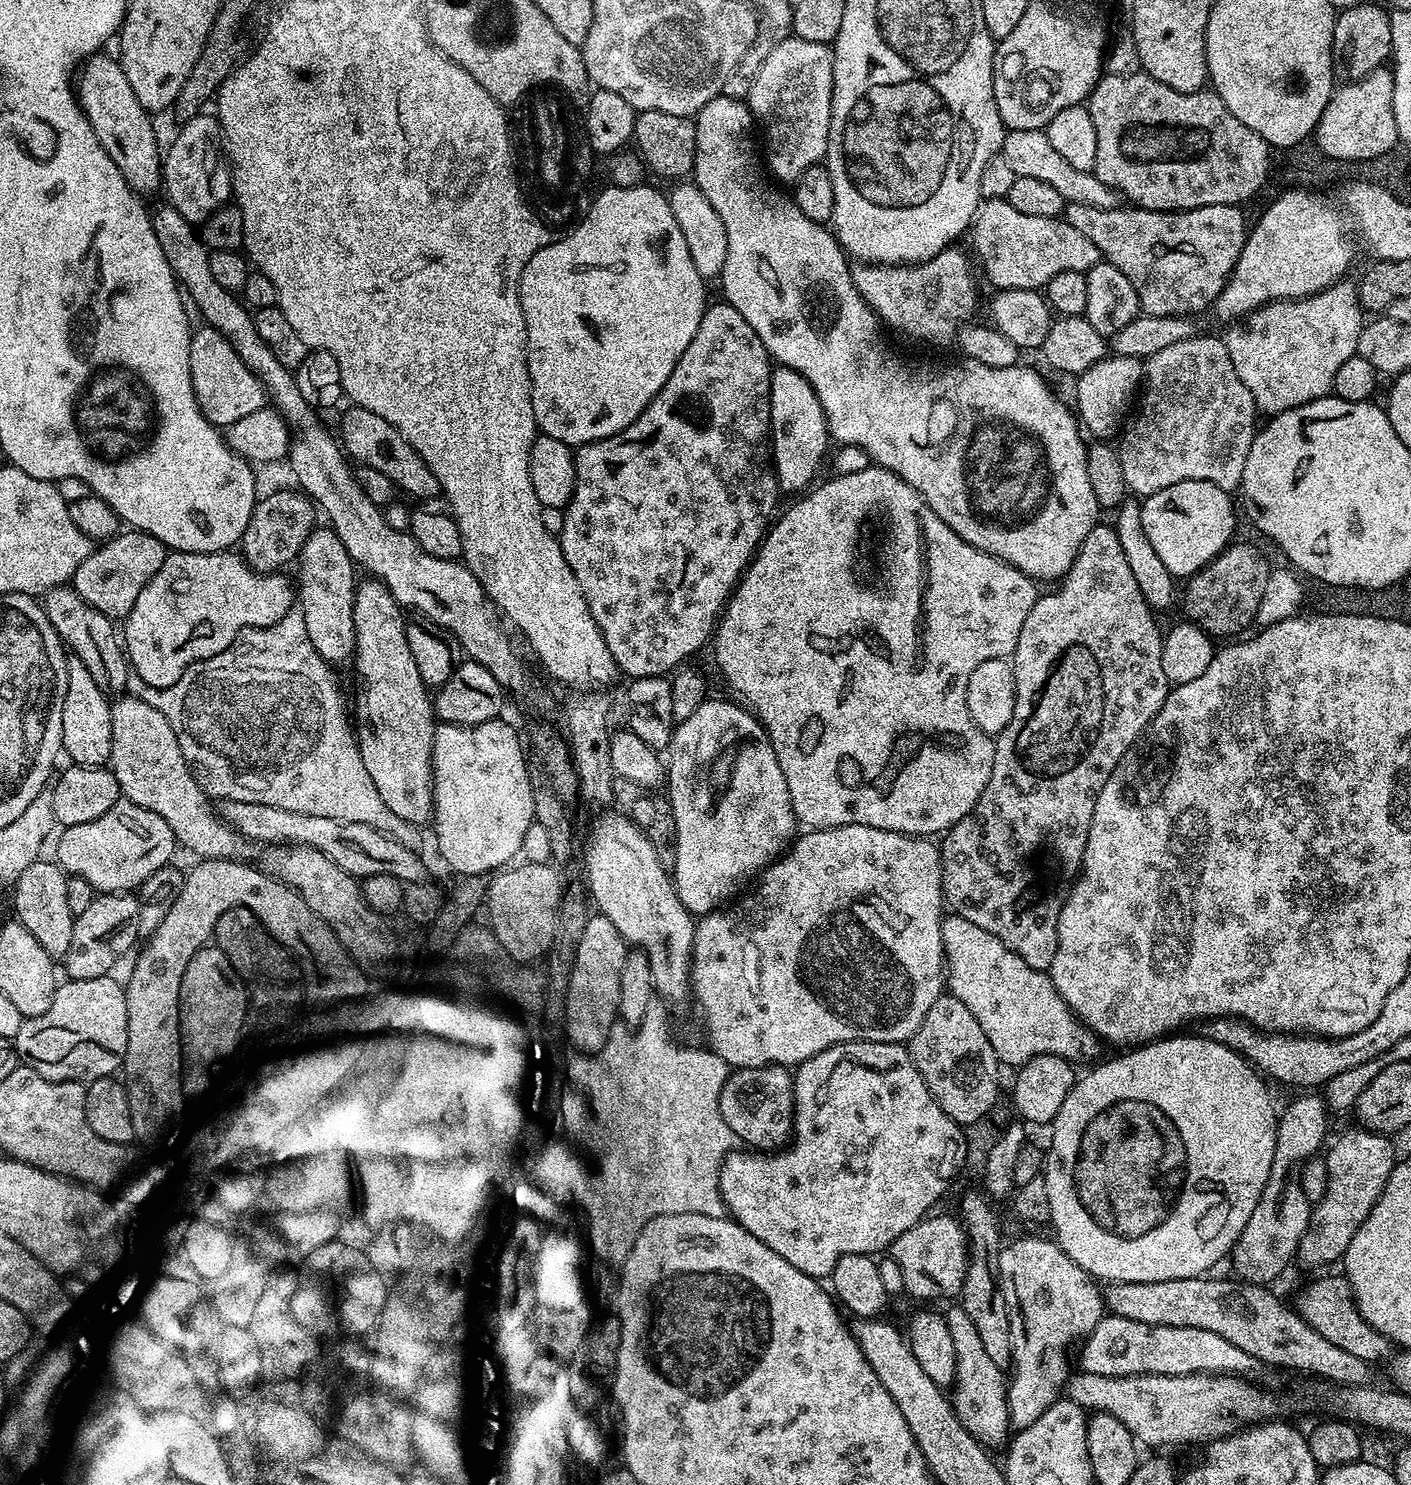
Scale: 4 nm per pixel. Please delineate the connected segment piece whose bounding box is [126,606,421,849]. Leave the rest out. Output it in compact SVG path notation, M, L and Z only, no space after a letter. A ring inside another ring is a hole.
M292 607L281 620L272 626L266 626L265 628L258 628L255 630L249 630L247 632L240 633L236 637L234 643L230 645L226 650L222 650L222 654L214 654L214 658L206 658L205 660L199 660L194 662L188 668L185 668L182 678L178 678L178 682L174 682L170 686L165 688L155 688L150 686L146 682L142 682L142 678L138 678L138 674L134 671L129 671L128 674L128 686L126 689L127 695L137 696L142 702L146 702L150 706L154 706L154 710L158 710L162 714L166 714L166 722L170 722L170 726L174 730L174 734L178 738L178 746L182 750L182 758L186 758L189 770L194 774L194 778L199 782L200 787L208 793L209 797L215 798L217 801L221 800L237 800L238 802L262 802L262 806L282 806L282 810L294 810L298 814L322 814L326 818L338 818L339 820L345 820L346 822L366 822L366 826L374 826L380 832L386 832L388 835L395 838L405 844L408 848L419 849L420 845L420 832L421 829L415 824L408 824L398 814L394 814L394 810L390 810L390 806L386 806L386 802L382 802L382 798L378 794L378 786L374 786L374 778L370 778L370 774L366 774L366 766L362 766L362 754L360 753L360 746L358 743L357 733L354 731L353 725L350 723L350 716L344 713L344 700L340 697L340 688L336 685L336 676L334 673L333 665L329 664L327 660L323 660L318 654L318 650L314 650L314 646L310 642L310 634L306 634L306 622L302 618L299 607Z

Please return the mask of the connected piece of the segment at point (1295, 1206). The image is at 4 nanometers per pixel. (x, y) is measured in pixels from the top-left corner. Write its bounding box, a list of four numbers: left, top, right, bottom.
[1230,1094,1330,1285]

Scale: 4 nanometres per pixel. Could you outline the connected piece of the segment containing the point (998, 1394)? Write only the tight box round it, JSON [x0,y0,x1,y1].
[946,1306,1010,1446]

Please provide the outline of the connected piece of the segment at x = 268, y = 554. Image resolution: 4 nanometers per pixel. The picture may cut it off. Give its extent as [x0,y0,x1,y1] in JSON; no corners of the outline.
[239,492,318,572]

